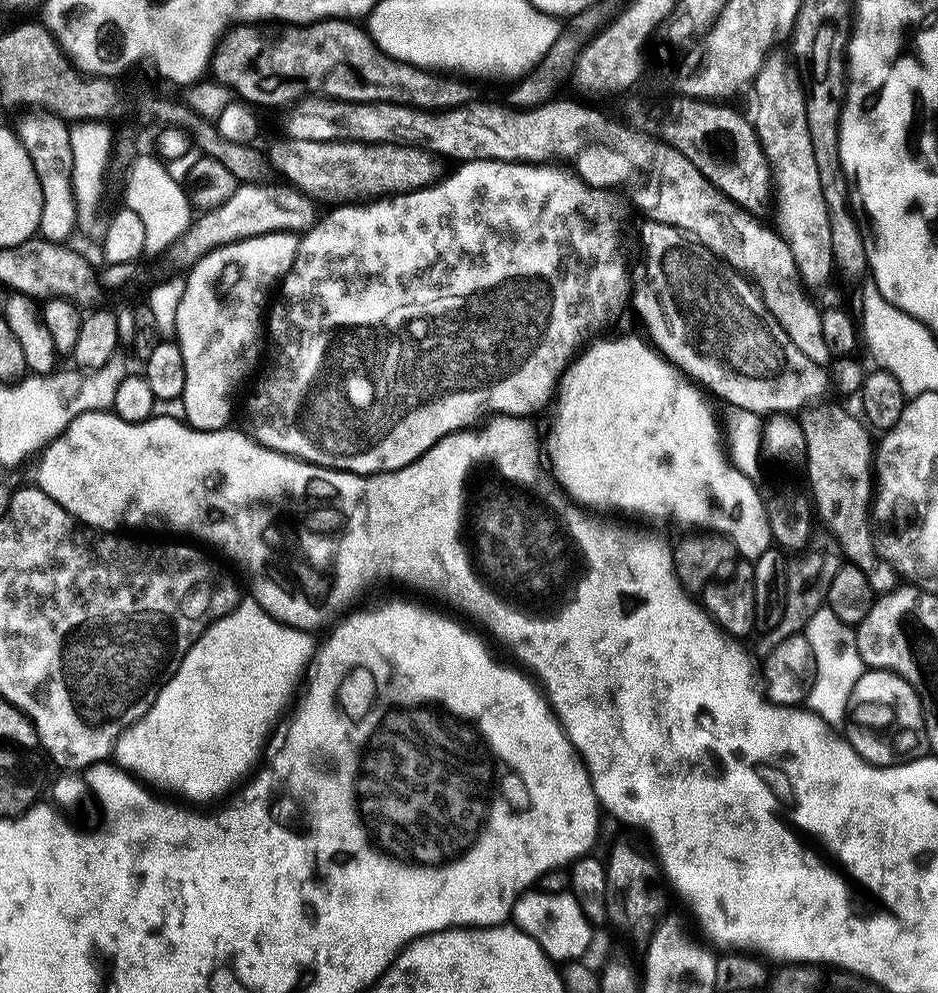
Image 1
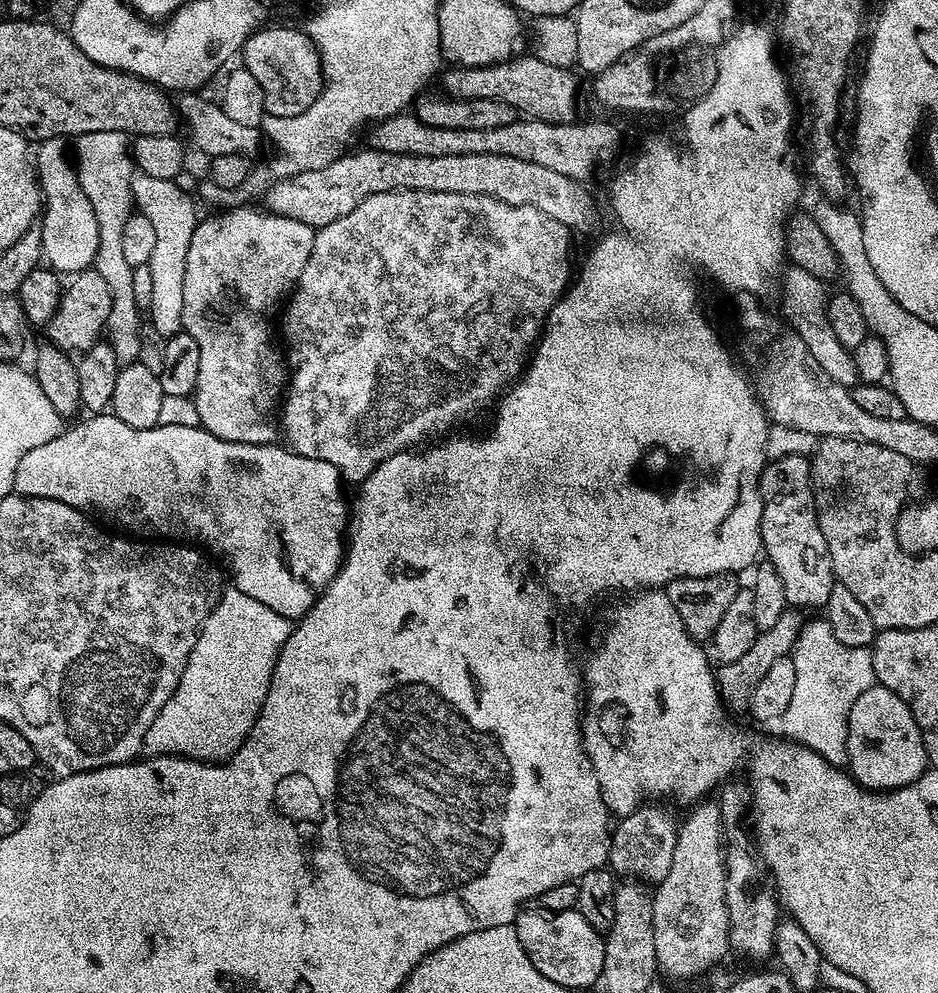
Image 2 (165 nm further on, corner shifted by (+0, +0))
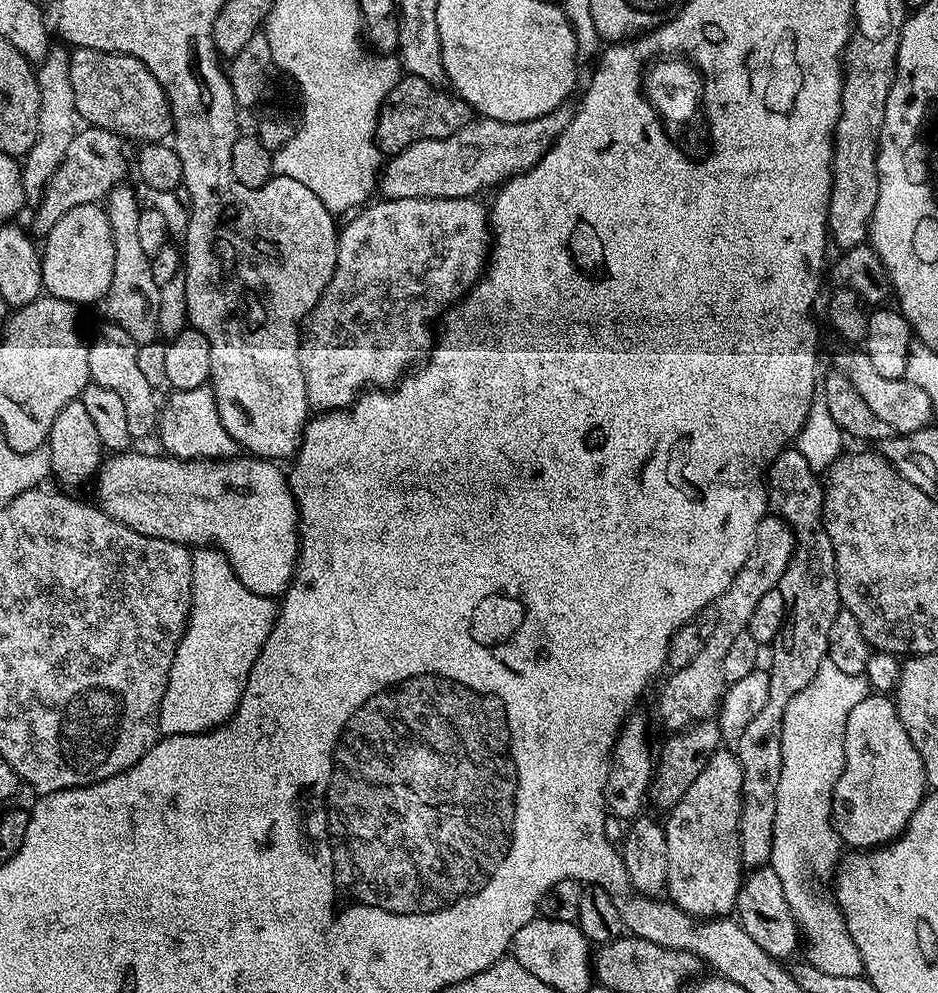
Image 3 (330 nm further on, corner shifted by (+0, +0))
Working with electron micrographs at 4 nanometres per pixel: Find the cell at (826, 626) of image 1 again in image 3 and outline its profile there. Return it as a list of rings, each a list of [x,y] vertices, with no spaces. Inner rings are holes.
[[[826,659],[818,674],[814,674],[814,682],[790,698],[790,706],[786,706],[786,714],[782,718],[782,778],[778,778],[770,866],[774,874],[782,878],[786,903],[802,933],[803,947],[808,947],[807,963],[835,977],[864,976],[864,959],[858,946],[854,946],[854,938],[850,938],[846,918],[835,899],[831,895],[823,896],[822,893],[815,892],[812,880],[831,881],[842,859],[842,841],[836,827],[832,825],[832,795],[838,778],[844,773],[846,718],[850,718],[850,710],[854,710],[854,706],[858,706],[858,702],[862,702],[862,698],[868,695],[870,689],[867,676],[846,674],[843,670],[838,670],[834,662]]]

